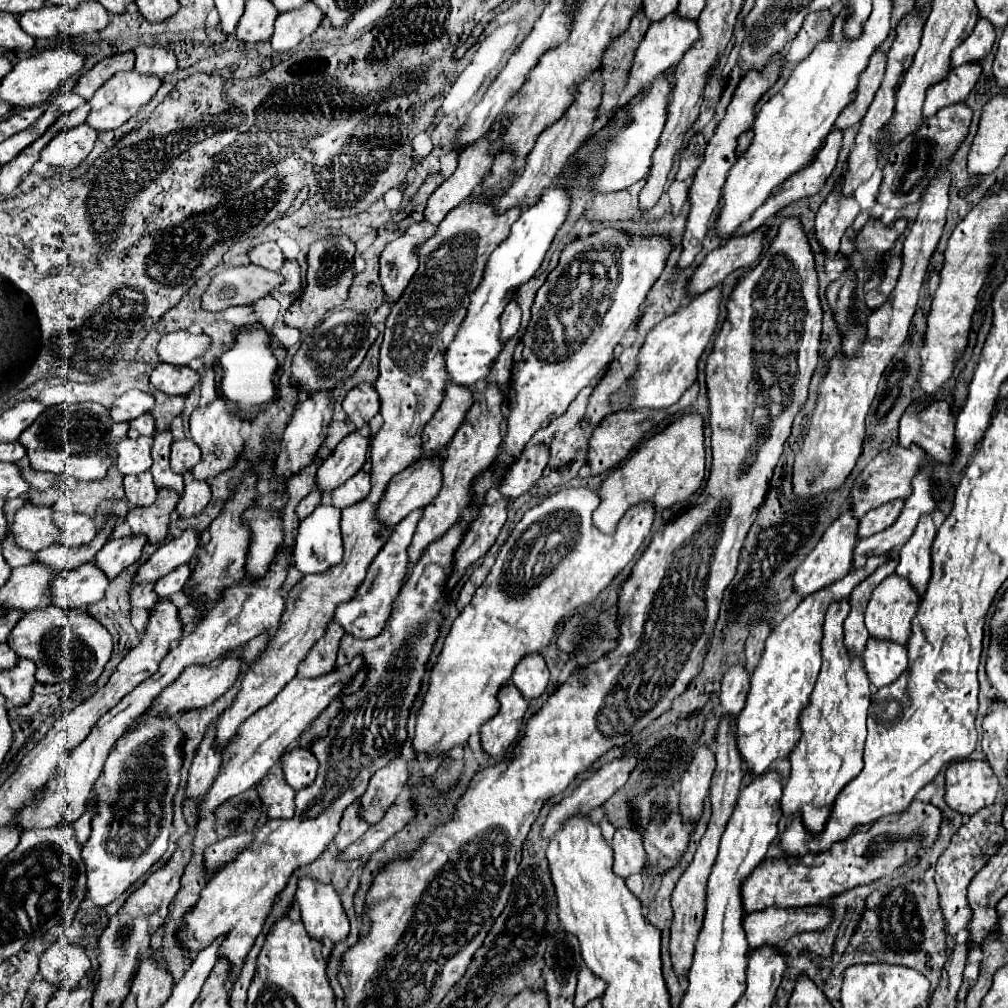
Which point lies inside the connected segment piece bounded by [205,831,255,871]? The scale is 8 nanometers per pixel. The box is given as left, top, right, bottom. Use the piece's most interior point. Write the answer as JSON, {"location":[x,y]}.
{"location":[220,853]}

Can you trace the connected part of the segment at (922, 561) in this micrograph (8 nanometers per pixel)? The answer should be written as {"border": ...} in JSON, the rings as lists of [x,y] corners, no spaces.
{"border":[[[923,515],[913,537],[901,547],[899,551],[899,565],[897,575],[909,579],[913,589],[923,597],[925,587],[929,585],[931,577],[931,547],[935,539],[935,525],[931,515]]]}

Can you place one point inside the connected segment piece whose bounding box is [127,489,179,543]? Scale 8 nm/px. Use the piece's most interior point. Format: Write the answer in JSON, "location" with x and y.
{"location":[153,522]}

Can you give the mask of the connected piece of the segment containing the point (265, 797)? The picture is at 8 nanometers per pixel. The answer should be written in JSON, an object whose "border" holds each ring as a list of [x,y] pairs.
{"border":[[[279,771],[267,773],[259,781],[259,795],[269,819],[289,819],[295,815],[295,791],[285,783]]]}

